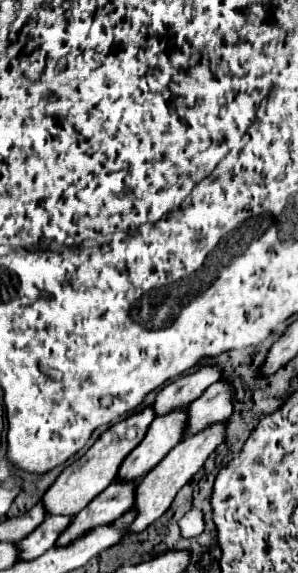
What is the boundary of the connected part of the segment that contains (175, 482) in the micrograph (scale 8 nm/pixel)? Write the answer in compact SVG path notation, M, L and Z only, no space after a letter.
M214 422L212 426L196 432L196 434L190 434L188 438L184 438L178 446L174 446L160 464L156 464L136 486L136 502L134 506L138 508L138 520L134 520L134 526L130 526L130 532L142 532L146 526L150 526L154 520L158 520L172 504L174 496L178 494L178 490L188 484L194 474L204 466L204 462L216 452L216 448L224 442L226 438L226 428L228 428L228 422Z

